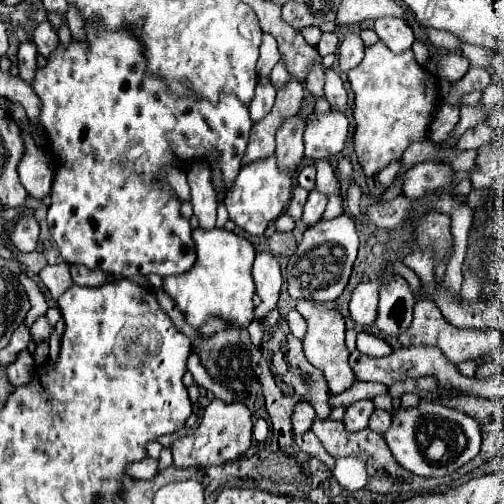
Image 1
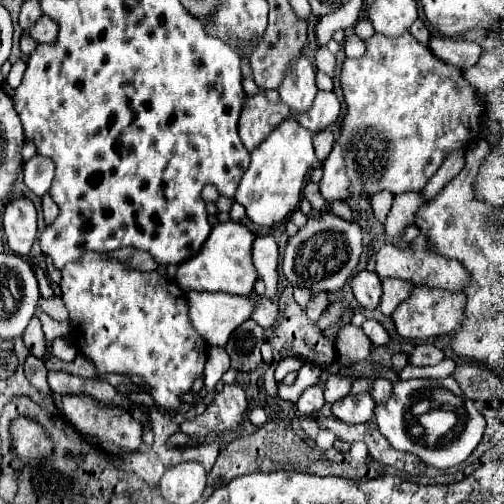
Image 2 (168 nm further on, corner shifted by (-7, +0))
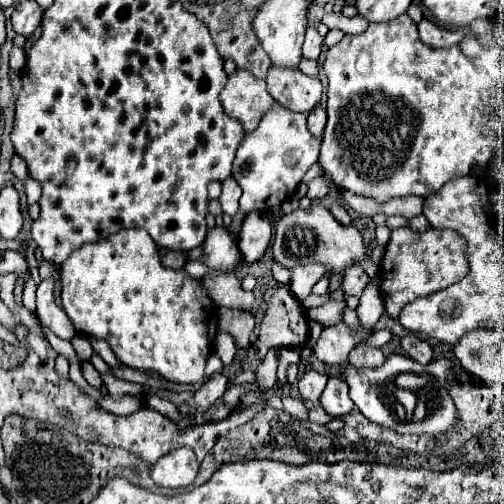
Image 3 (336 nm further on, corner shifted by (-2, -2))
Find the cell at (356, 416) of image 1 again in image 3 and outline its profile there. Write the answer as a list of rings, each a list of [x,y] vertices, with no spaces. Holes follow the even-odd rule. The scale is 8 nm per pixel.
[[[338,378],[328,380],[328,384],[320,396],[320,404],[334,418],[342,418],[354,410],[354,402],[348,396],[348,384]]]

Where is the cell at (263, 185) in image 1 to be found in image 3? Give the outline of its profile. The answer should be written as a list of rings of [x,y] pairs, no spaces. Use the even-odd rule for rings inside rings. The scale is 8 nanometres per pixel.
[[[274,104],[270,112],[264,114],[258,128],[248,132],[238,148],[238,156],[234,160],[232,176],[242,188],[240,210],[244,214],[250,212],[270,212],[280,208],[300,184],[304,172],[318,162],[320,140],[316,140],[306,128],[306,116],[286,112],[280,104]]]

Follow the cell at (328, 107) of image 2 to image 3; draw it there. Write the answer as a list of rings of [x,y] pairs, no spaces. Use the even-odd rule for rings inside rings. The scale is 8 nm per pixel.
[[[272,66],[266,84],[274,100],[290,112],[310,114],[320,106],[322,84],[318,78],[310,78],[302,72],[278,72],[278,68]]]

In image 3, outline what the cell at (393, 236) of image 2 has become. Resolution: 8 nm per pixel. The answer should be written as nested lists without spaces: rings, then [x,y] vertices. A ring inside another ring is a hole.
[[[408,226],[392,230],[392,238],[386,246],[386,254],[380,266],[386,314],[392,320],[398,320],[406,304],[438,290],[446,290],[448,286],[460,282],[466,272],[464,240],[456,232],[434,232],[428,228],[424,234],[414,234]]]

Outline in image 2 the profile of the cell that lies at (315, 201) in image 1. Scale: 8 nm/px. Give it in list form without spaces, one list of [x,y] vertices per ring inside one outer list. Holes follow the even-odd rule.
[[[411,32],[401,34],[399,38],[387,38],[383,34],[367,38],[365,54],[361,58],[345,58],[339,82],[347,110],[343,114],[339,138],[333,142],[333,150],[323,162],[319,188],[327,202],[345,200],[351,194],[373,196],[381,190],[391,194],[421,192],[425,182],[441,168],[451,152],[467,150],[483,132],[487,108],[483,108],[477,90],[465,80],[459,68],[435,58],[427,46],[415,42]]]

